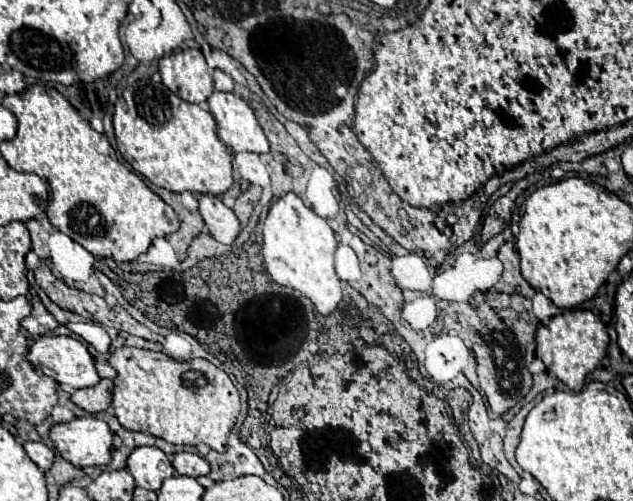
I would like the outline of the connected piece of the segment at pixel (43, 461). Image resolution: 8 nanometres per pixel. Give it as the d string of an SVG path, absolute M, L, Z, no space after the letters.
M24 442L24 448L28 452L28 456L42 468L42 470L50 470L52 462L54 462L54 452L42 444L42 442Z

